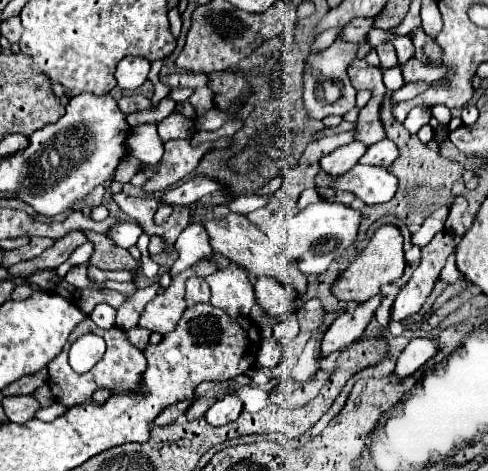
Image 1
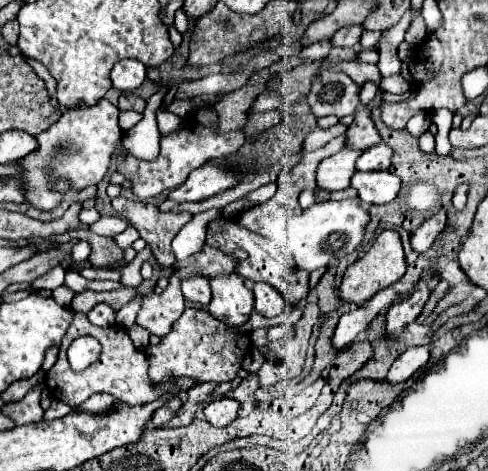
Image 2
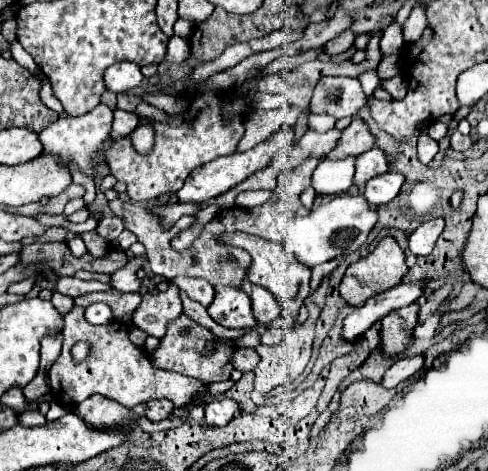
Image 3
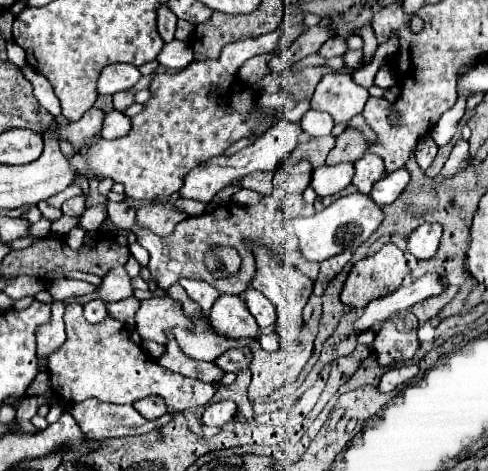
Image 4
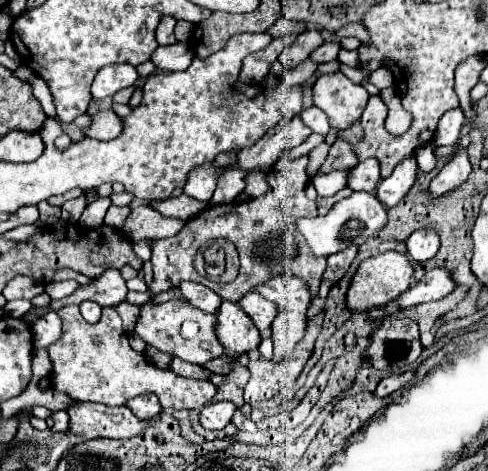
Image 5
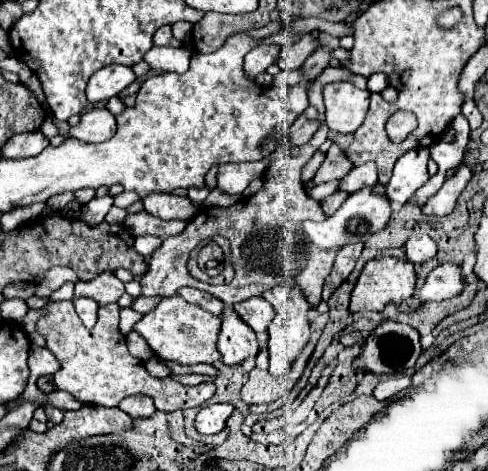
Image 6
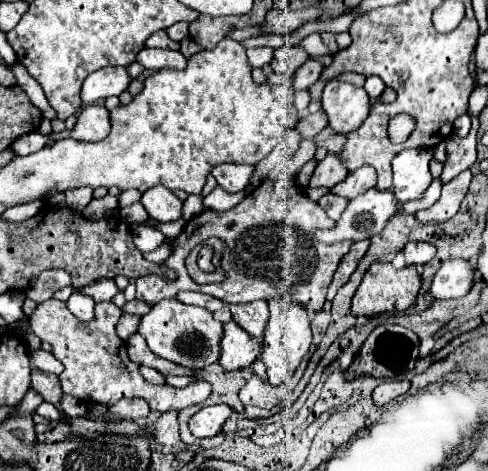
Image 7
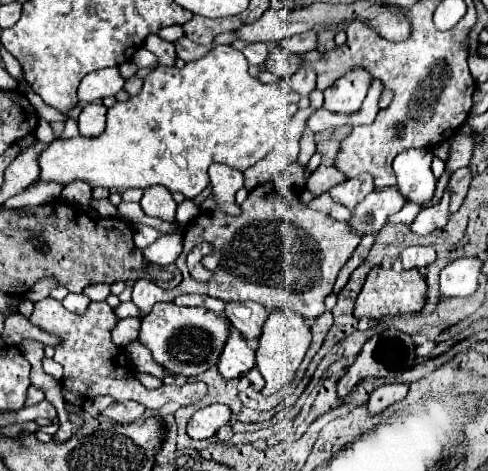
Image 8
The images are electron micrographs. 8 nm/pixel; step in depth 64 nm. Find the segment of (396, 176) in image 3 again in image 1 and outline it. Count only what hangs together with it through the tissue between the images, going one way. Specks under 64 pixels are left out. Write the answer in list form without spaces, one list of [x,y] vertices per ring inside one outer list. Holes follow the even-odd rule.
[[[356,164],[342,178],[332,180],[324,172],[316,176],[316,186],[330,186],[334,190],[348,190],[366,204],[382,204],[394,198],[398,190],[398,178],[384,168]]]

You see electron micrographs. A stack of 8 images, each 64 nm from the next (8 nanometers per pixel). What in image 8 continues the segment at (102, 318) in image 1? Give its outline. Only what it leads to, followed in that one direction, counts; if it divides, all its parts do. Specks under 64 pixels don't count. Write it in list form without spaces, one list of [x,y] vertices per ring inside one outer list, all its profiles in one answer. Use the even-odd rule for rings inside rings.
[[[68,294],[64,300],[62,300],[64,308],[70,310],[70,312],[84,312],[90,304],[90,300],[84,296],[84,294]]]

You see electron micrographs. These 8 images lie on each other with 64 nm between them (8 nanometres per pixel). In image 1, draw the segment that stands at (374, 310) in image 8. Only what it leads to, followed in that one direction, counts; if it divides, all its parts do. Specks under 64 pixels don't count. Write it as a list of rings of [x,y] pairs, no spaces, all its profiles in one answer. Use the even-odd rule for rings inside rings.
[[[386,224],[380,230],[376,230],[376,234],[362,250],[362,254],[344,270],[340,280],[332,286],[332,292],[338,300],[344,300],[344,302],[350,302],[350,300],[366,302],[372,296],[376,296],[384,284],[390,284],[396,278],[400,278],[404,274],[404,268],[406,268],[406,260],[402,250],[402,234],[396,226]]]

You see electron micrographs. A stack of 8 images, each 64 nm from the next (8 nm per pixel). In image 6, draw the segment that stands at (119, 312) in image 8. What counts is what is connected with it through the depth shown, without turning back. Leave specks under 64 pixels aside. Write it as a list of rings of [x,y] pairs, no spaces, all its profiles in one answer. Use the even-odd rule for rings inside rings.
[[[141,295],[133,301],[130,307],[140,314],[144,315],[153,310],[158,305],[160,300],[162,300],[162,297],[160,296],[145,297]]]

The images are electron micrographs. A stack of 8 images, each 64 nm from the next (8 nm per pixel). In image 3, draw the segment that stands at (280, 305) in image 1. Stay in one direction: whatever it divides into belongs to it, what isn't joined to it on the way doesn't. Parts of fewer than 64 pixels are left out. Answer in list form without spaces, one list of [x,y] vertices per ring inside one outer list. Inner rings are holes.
[[[252,286],[250,300],[252,300],[254,318],[258,320],[258,324],[266,326],[266,324],[270,324],[272,320],[276,320],[280,316],[280,304],[274,300],[274,296],[266,288]]]

